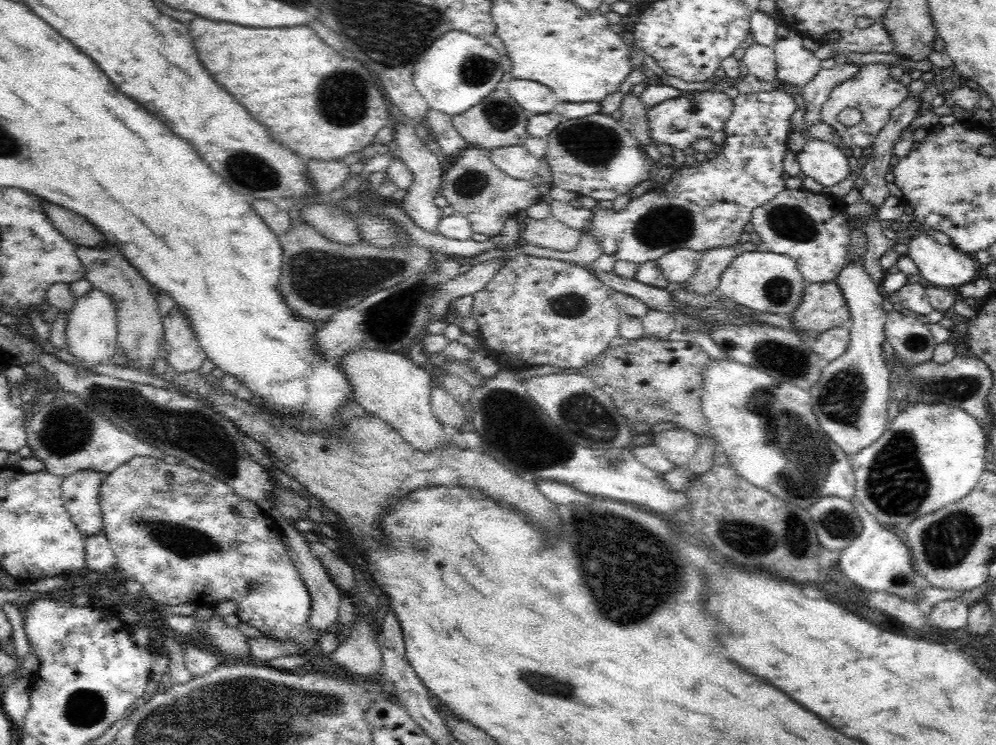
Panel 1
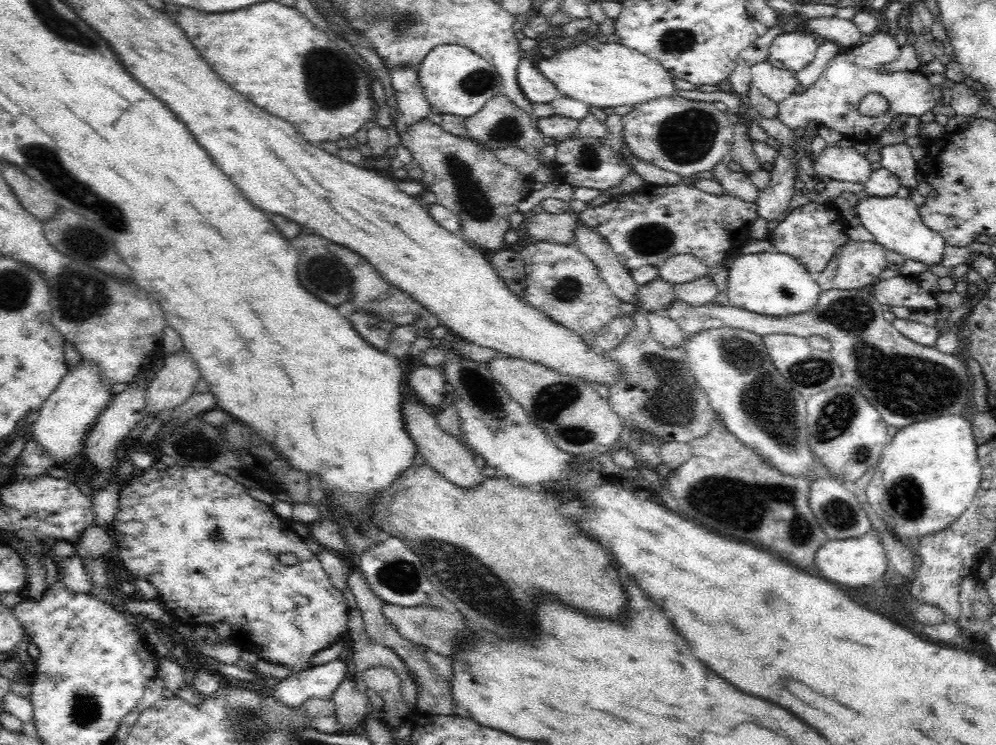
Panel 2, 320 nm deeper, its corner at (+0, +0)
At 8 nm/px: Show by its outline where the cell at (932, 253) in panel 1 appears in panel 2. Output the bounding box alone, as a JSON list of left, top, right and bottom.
[855,195,946,266]

